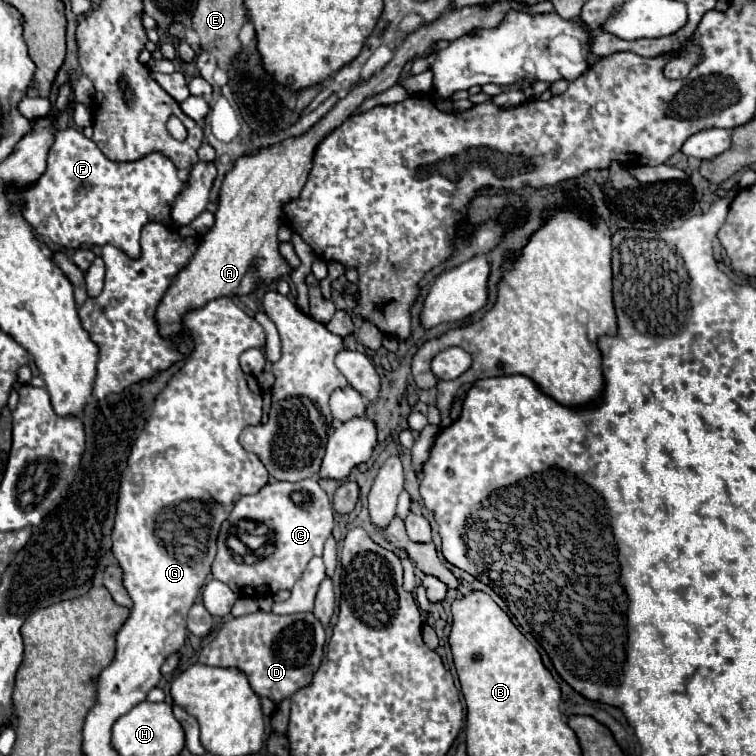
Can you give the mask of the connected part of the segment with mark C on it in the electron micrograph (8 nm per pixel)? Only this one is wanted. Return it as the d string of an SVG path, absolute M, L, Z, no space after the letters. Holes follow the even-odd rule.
M304 479L296 483L276 481L264 485L254 495L240 497L228 521L256 521L256 531L262 531L262 527L266 527L266 543L262 547L268 545L268 559L264 555L264 549L258 549L248 551L254 557L252 563L242 563L242 557L226 545L226 535L220 535L218 553L212 563L214 579L226 583L240 597L274 595L280 589L292 589L292 585L300 579L302 571L306 569L308 561L316 555L322 555L324 543L332 535L334 509L328 495L316 479ZM292 493L298 495L298 499L294 497L292 501Z

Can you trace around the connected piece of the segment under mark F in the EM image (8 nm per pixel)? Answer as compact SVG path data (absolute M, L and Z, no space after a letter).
M72 127L56 131L54 145L50 149L47 158L46 171L30 185L18 187L16 183L10 183L6 187L6 199L14 209L30 223L30 227L42 235L44 239L50 239L58 247L76 249L82 245L114 245L128 253L130 257L138 257L140 253L140 231L150 221L166 223L170 219L170 205L174 197L182 191L184 183L178 181L174 163L160 155L150 153L138 161L132 163L116 163L102 155L98 145L84 137L79 130Z

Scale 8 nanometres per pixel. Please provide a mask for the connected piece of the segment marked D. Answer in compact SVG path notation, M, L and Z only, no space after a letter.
M256 611L244 617L232 617L224 621L216 637L208 645L202 647L198 661L204 665L214 665L214 667L238 667L240 671L246 673L258 697L268 697L278 705L280 701L290 699L298 689L308 687L312 683L312 675L318 671L324 657L324 639L326 639L324 627L312 613L274 615L274 613Z

